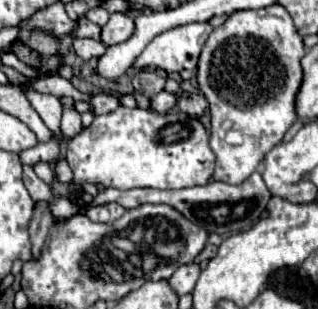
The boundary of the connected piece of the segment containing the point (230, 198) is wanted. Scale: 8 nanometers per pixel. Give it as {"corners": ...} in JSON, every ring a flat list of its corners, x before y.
{"corners":[[253,172,245,182,231,186,223,182,207,182,205,186,193,186,193,188,183,188,183,190,157,190,157,188,135,188,135,190,117,190,117,188,105,188,99,192,93,202,85,206,95,206,95,204,109,204,117,202,123,208,137,208,141,204,167,204,187,216,193,224,199,224,207,232,215,234,229,234,229,232,241,232,251,228,259,218,261,212,265,210,267,202,271,200,271,194,267,186,263,184,263,178,259,172]]}

